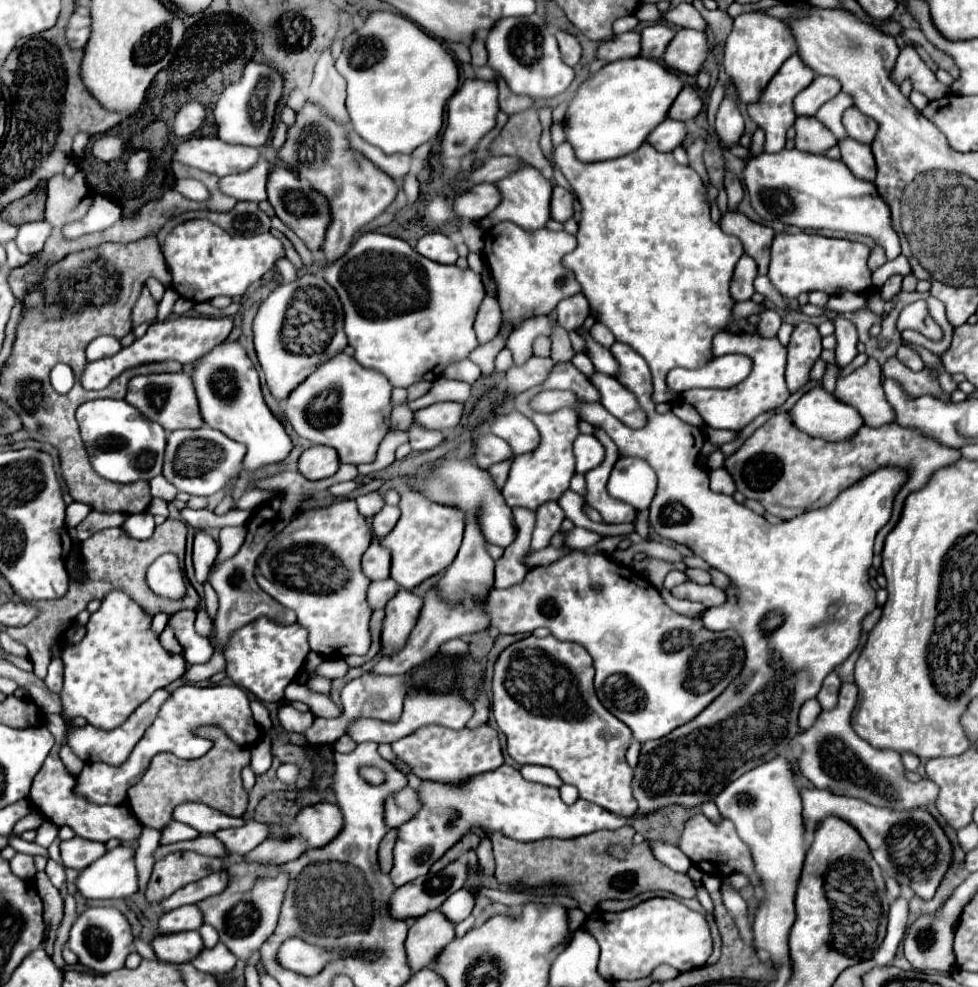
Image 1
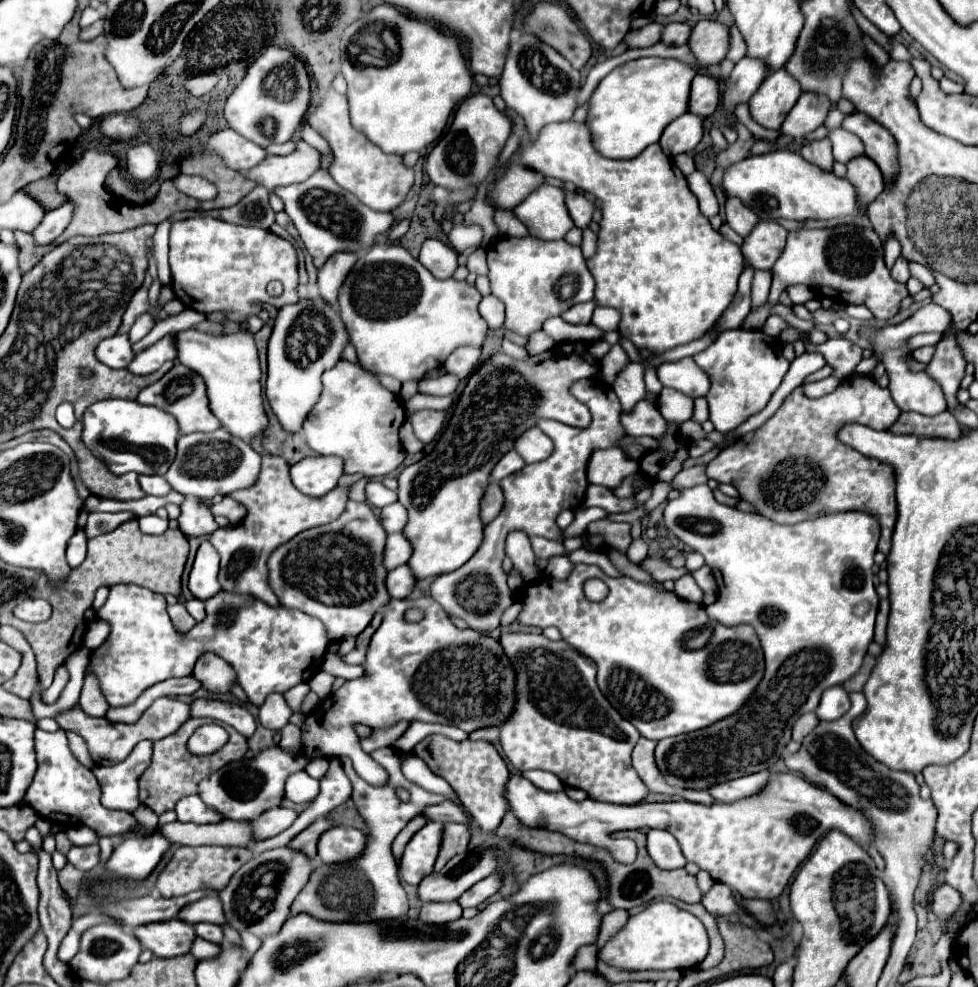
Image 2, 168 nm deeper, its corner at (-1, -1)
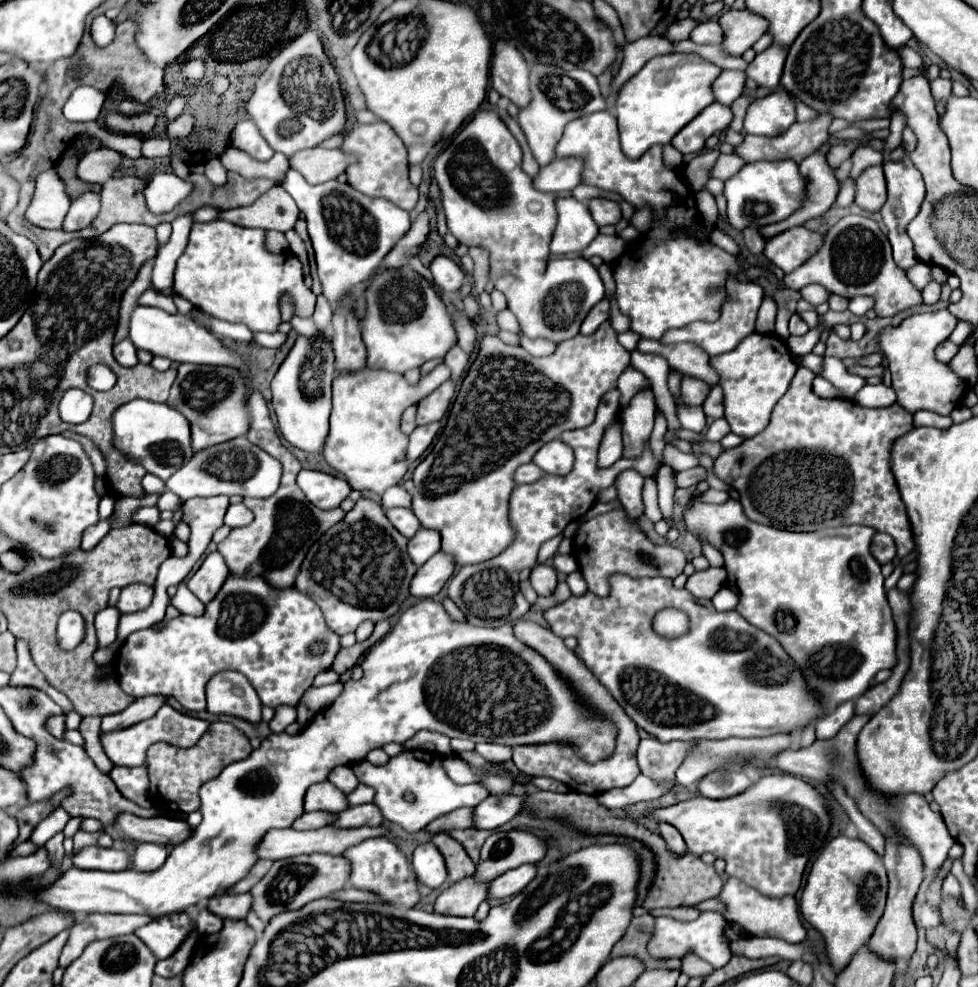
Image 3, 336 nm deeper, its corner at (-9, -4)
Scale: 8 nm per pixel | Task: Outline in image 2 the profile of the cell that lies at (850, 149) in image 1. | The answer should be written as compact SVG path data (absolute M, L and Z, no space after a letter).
M858 156L858 158L850 160L846 178L856 188L860 208L866 208L884 190L882 172L876 164L872 164L872 160L868 156Z

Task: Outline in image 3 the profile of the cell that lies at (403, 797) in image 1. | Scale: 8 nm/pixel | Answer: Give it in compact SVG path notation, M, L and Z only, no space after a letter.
M486 797L474 807L474 827L476 829L496 829L516 817L522 809L522 797Z

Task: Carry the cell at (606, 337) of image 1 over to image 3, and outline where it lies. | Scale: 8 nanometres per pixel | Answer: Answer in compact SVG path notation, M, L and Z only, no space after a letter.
M628 365L624 371L622 371L622 375L620 375L620 379L618 379L618 389L620 389L620 393L622 393L622 407L624 405L628 405L628 401L632 399L632 395L636 395L636 391L640 391L640 389L644 389L644 385L648 385L648 379L638 371L638 369L634 369L632 365Z

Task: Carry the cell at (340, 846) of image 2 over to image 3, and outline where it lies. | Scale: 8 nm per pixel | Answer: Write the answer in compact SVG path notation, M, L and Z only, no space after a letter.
M386 837L364 839L362 843L358 843L354 847L348 847L342 853L342 857L346 857L350 861L350 867L352 867L350 879L348 879L350 887L376 891L384 901L388 901L392 905L414 907L418 903L418 891L416 891L414 873L410 871L402 851L392 841L388 841Z

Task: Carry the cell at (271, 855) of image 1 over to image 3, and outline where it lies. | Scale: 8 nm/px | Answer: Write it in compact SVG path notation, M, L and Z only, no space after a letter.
M366 803L336 813L336 819L330 825L338 829L354 829L354 827L378 827L380 823L382 823L380 809L374 803Z

